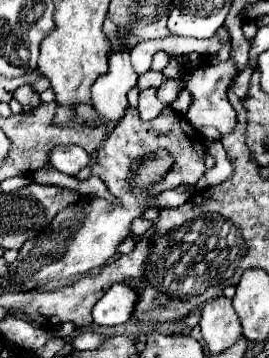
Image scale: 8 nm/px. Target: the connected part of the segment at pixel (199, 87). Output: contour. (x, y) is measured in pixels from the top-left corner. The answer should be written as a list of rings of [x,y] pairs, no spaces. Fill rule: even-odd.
[[[227,59],[225,63],[217,63],[217,65],[203,65],[187,74],[186,88],[192,93],[193,100],[185,119],[195,129],[209,125],[209,127],[215,127],[221,135],[231,133],[231,129],[235,127],[235,109],[227,101],[227,85],[231,85],[235,75],[237,75],[237,69],[235,69],[235,61],[231,59]]]

